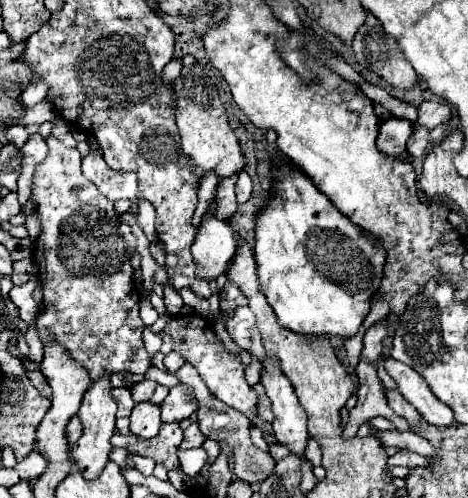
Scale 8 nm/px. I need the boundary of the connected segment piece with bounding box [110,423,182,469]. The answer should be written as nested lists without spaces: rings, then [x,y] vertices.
[[[162,423],[160,433],[154,439],[138,439],[136,435],[120,435],[116,433],[110,443],[114,447],[124,447],[130,455],[142,455],[154,459],[154,463],[162,463],[168,469],[178,467],[178,445],[182,441],[182,429],[178,423]]]

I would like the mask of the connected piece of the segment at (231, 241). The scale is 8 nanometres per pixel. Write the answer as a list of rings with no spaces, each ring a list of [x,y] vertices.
[[[216,199],[208,205],[202,223],[192,245],[192,257],[196,263],[196,275],[204,279],[220,277],[238,247],[238,235],[234,231],[234,219],[220,219],[214,215]]]

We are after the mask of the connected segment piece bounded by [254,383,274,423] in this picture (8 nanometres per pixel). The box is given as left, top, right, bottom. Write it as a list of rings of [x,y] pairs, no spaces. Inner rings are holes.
[[[254,385],[256,393],[258,393],[258,415],[266,421],[266,423],[272,423],[274,421],[274,413],[270,409],[270,399],[266,397],[266,391],[262,389],[262,385]]]

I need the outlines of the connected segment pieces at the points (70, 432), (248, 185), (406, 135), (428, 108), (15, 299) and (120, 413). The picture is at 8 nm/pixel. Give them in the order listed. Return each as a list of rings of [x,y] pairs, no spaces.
[[[72,417],[70,423],[66,425],[66,441],[68,441],[68,445],[74,445],[78,441],[80,433],[82,433],[82,423],[78,421],[78,417]]]
[[[240,171],[238,183],[236,183],[236,199],[238,199],[238,203],[246,203],[250,199],[250,193],[252,193],[252,181],[250,181],[246,171]]]
[[[390,117],[380,123],[376,147],[386,156],[399,156],[406,151],[412,131],[414,131],[414,127],[408,119]]]
[[[426,101],[426,103],[418,105],[418,121],[414,123],[414,127],[424,125],[428,129],[434,129],[436,125],[440,125],[448,119],[450,119],[450,107],[446,103]]]
[[[29,281],[22,286],[14,285],[8,294],[12,302],[18,307],[21,320],[27,324],[34,323],[39,313],[38,303],[31,297],[35,287],[34,282]]]
[[[112,389],[112,395],[118,403],[118,411],[116,411],[116,417],[130,417],[130,411],[134,407],[134,401],[132,401],[132,395],[130,395],[130,389]]]

